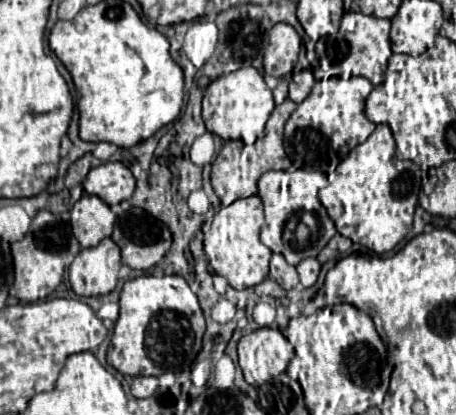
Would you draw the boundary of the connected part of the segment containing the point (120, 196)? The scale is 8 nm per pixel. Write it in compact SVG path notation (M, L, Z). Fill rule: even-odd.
M105 162L101 166L91 168L83 181L83 189L87 194L101 196L109 206L129 200L135 190L135 178L131 170L121 162Z

